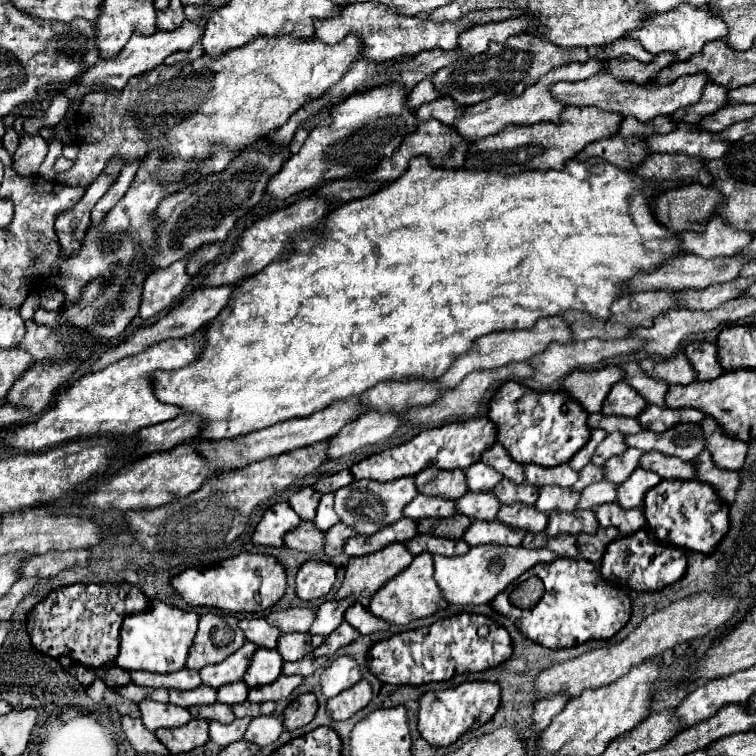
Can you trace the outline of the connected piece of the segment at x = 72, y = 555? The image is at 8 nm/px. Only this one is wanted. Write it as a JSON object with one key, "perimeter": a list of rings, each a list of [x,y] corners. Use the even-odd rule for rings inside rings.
{"perimeter":[[[73,550],[73,552],[47,552],[43,556],[31,556],[23,564],[21,576],[57,576],[65,568],[87,566],[91,560],[91,550]]]}

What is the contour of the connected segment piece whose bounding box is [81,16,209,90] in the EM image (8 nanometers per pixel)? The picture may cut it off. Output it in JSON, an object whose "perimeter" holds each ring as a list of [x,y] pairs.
{"perimeter":[[[203,16],[201,20],[185,20],[179,28],[171,30],[171,32],[165,32],[165,30],[159,30],[151,36],[143,36],[139,32],[135,32],[129,40],[129,44],[121,50],[121,54],[117,58],[109,58],[109,60],[101,60],[97,62],[97,66],[89,68],[87,72],[83,72],[81,76],[81,84],[83,86],[91,86],[91,84],[105,84],[105,86],[111,86],[115,90],[121,90],[129,78],[133,76],[139,76],[143,72],[149,72],[153,70],[155,66],[159,66],[167,56],[175,54],[175,52],[187,52],[195,42],[201,42],[201,36],[203,36],[203,30],[205,30],[205,22],[209,20],[209,16]]]}

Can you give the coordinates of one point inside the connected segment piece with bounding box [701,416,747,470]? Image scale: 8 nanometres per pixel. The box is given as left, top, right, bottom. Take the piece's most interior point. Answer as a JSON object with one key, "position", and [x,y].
{"position":[729,453]}

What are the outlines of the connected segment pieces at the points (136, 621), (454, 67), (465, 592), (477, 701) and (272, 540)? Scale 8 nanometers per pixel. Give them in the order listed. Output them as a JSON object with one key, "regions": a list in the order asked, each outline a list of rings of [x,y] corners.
{"regions":[[[[151,602],[149,610],[131,614],[121,626],[121,646],[115,664],[125,670],[149,670],[159,674],[171,674],[185,668],[189,648],[193,644],[199,624],[199,614],[187,612],[165,602]]],[[[521,32],[515,36],[509,36],[509,40],[505,40],[503,44],[489,44],[489,50],[483,52],[481,56],[471,56],[467,60],[457,60],[447,68],[441,68],[433,74],[433,82],[435,88],[441,90],[441,94],[449,94],[455,98],[455,102],[459,104],[479,104],[487,98],[491,98],[493,94],[521,94],[525,92],[525,88],[533,86],[541,76],[545,76],[547,72],[551,72],[553,68],[565,66],[569,62],[581,62],[581,60],[589,60],[589,56],[597,56],[599,60],[611,60],[611,58],[619,58],[623,54],[633,56],[635,60],[641,62],[653,62],[653,54],[649,54],[639,40],[633,38],[619,38],[613,44],[607,46],[589,46],[589,48],[563,48],[557,46],[553,42],[549,42],[545,36],[533,36],[531,32]]],[[[483,544],[473,546],[463,556],[433,556],[435,558],[435,580],[441,586],[441,592],[451,604],[487,604],[499,592],[503,592],[513,580],[517,580],[523,572],[533,568],[537,562],[555,560],[557,554],[547,548],[523,548],[523,546],[497,546]]],[[[473,680],[463,682],[449,690],[427,692],[419,698],[419,732],[433,746],[449,746],[467,730],[473,730],[479,724],[491,720],[499,704],[501,704],[501,688],[497,682]]],[[[279,502],[263,514],[261,522],[253,532],[253,542],[281,548],[285,534],[295,530],[299,522],[301,518],[295,514],[295,510],[287,502]]]]}

